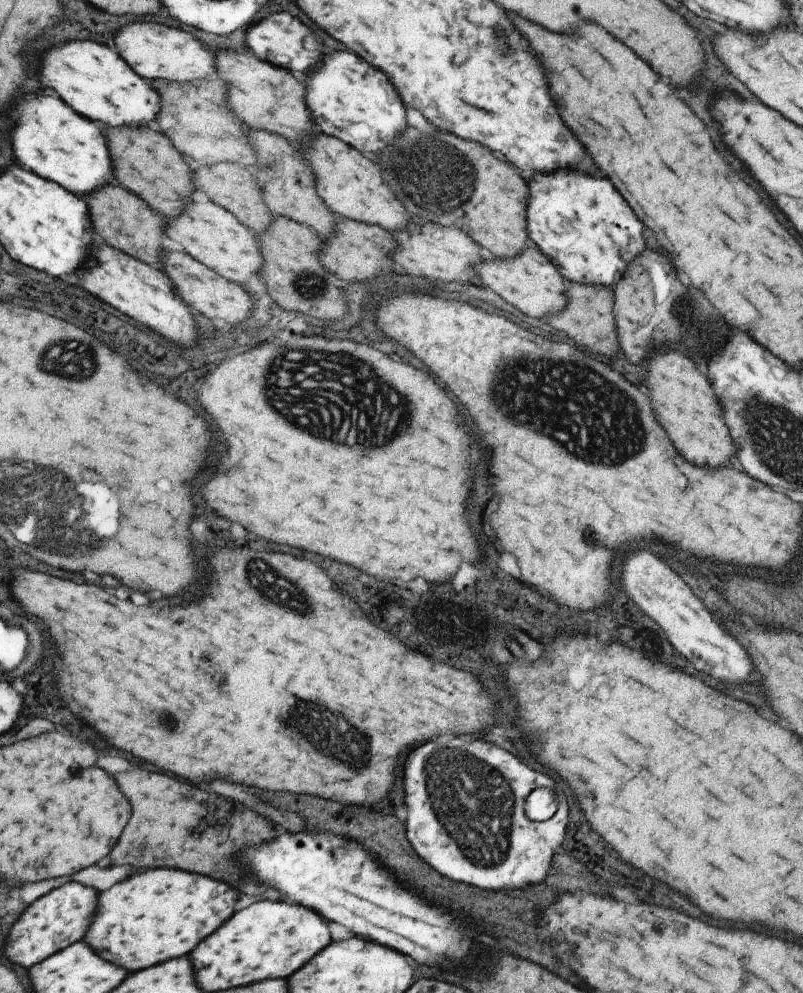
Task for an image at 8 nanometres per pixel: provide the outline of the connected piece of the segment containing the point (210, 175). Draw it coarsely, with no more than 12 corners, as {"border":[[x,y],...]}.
{"border":[[249,169],[192,171],[193,187],[255,235],[271,214]]}

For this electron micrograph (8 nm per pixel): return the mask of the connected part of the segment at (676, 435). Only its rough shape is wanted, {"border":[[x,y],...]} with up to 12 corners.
{"border":[[679,352],[647,362],[653,414],[695,466],[735,454],[709,380]]}

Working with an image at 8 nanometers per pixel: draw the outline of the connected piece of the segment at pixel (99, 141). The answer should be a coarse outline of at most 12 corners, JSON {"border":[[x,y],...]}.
{"border":[[53,96],[13,110],[17,164],[79,197],[109,185],[99,124]]}

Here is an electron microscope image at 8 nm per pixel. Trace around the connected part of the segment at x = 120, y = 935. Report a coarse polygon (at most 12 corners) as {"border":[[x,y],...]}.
{"border":[[155,868],[101,891],[83,940],[129,972],[189,954],[235,890]]}

